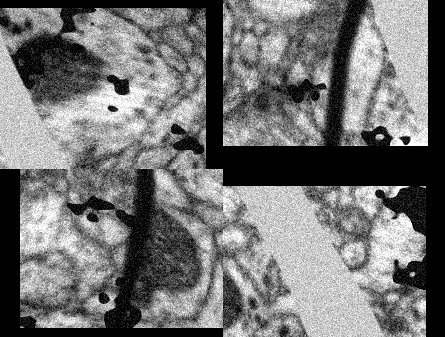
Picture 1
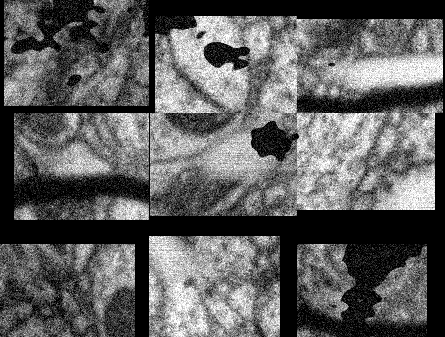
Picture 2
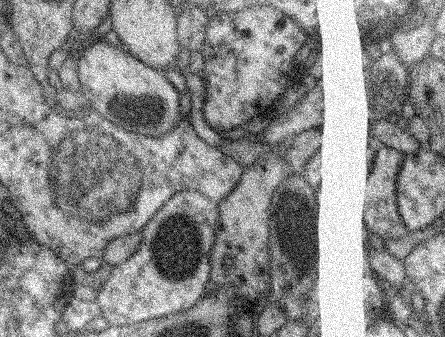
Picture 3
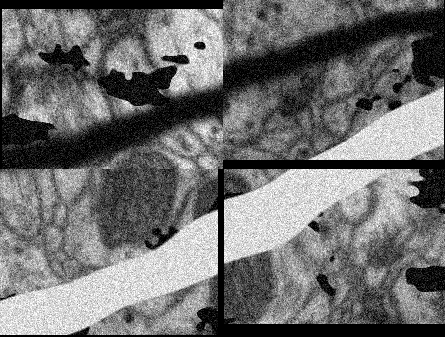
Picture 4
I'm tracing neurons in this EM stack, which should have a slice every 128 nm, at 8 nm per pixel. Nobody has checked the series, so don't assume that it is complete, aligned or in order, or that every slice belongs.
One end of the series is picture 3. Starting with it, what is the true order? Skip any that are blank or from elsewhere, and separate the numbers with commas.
3, 2, 4, 1

